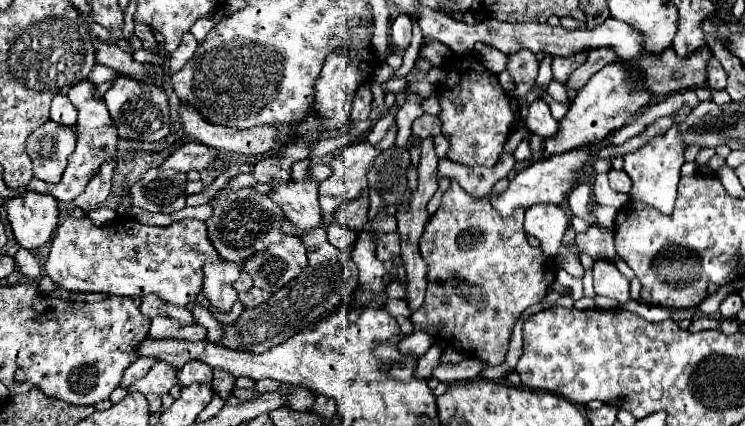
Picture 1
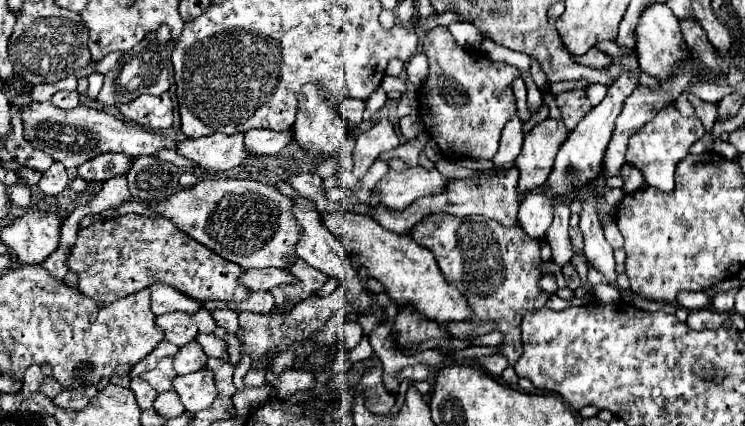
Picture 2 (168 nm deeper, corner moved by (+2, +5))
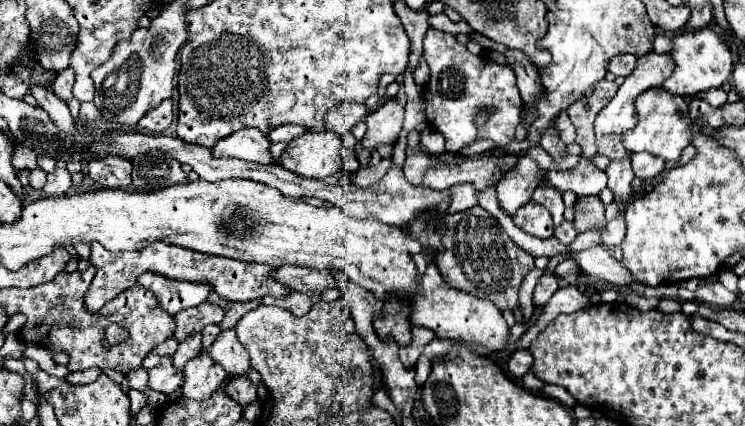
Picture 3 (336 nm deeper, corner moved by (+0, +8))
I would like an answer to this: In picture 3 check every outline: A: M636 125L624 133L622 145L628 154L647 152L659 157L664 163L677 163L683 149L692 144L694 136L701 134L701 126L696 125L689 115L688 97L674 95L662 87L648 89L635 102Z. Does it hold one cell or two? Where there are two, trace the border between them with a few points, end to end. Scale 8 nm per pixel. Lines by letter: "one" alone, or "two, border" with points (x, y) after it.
A: one

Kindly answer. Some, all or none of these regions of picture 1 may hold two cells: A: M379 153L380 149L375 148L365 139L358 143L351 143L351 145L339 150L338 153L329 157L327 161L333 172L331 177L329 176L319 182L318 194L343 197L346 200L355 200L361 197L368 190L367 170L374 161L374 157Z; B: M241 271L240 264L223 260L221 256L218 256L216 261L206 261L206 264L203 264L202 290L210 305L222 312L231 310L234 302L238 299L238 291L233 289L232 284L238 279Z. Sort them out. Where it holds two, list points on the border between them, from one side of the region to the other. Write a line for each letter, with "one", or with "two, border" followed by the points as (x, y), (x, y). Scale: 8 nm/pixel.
A: one
B: one

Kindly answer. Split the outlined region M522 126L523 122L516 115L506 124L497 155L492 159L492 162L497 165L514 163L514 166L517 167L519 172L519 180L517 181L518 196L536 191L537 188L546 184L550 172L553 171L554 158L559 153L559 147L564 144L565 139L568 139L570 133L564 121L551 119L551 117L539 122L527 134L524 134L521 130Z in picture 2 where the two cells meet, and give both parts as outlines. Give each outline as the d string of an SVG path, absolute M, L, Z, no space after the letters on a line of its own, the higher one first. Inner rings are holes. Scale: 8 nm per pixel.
M516 115L506 124L497 155L492 159L494 164L514 163L523 145L524 133L521 130L522 126L523 122Z
M551 117L539 122L531 132L524 134L520 154L514 161L519 172L517 195L523 196L546 184L553 171L554 158L559 147L568 139L570 131L564 123Z

